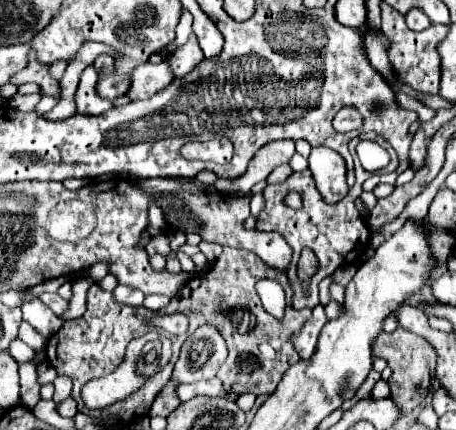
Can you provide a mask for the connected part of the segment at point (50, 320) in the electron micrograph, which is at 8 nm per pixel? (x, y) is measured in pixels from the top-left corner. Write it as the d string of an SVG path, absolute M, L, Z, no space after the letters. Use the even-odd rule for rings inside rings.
M35 298L33 302L25 302L21 306L21 310L23 310L23 320L29 322L45 338L53 336L61 328L61 324L63 324L57 318L57 314L53 314L45 304L39 302L39 298Z

